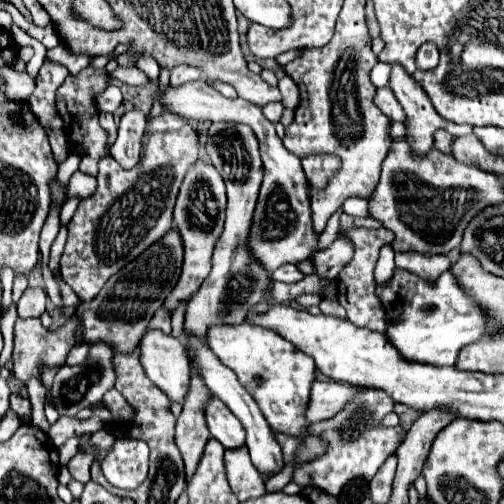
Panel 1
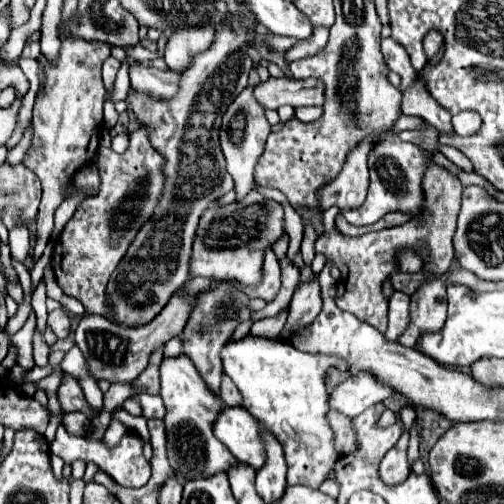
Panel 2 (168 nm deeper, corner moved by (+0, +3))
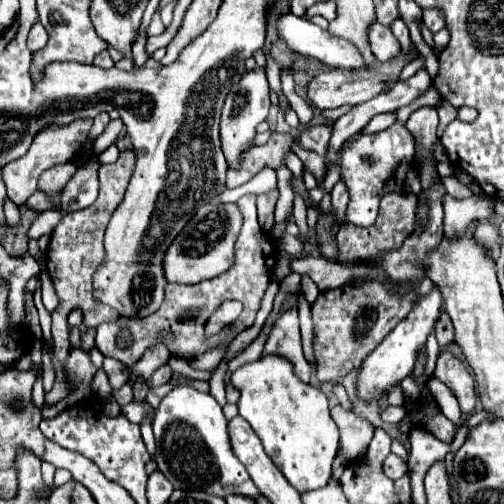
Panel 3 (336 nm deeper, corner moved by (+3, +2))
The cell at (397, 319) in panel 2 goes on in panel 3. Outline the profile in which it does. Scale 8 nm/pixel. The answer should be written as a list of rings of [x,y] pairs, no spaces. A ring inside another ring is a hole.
[[[263,356],[251,364],[241,366],[239,370],[233,372],[231,382],[241,392],[239,416],[251,424],[251,428],[259,436],[267,456],[283,472],[287,482],[301,494],[323,488],[331,478],[331,464],[333,464],[337,444],[339,444],[339,430],[335,428],[335,422],[329,416],[327,396],[319,388],[303,384],[299,378],[295,378],[291,362],[287,362],[285,358],[279,358],[279,356]]]

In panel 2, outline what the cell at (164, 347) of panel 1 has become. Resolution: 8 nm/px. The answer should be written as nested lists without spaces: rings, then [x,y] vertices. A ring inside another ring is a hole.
[[[164,357],[160,363],[160,385],[160,397],[166,405],[164,421],[168,433],[168,457],[178,477],[188,481],[190,477],[208,477],[210,473],[228,471],[228,467],[236,463],[236,457],[212,433],[212,423],[218,409],[222,409],[222,401],[206,389],[206,383],[198,375],[190,357]]]

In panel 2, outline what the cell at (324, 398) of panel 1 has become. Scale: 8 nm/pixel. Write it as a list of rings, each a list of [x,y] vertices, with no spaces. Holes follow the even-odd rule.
[[[348,377],[330,395],[328,407],[340,411],[346,417],[354,417],[370,405],[390,397],[390,389],[382,389],[372,377]]]

